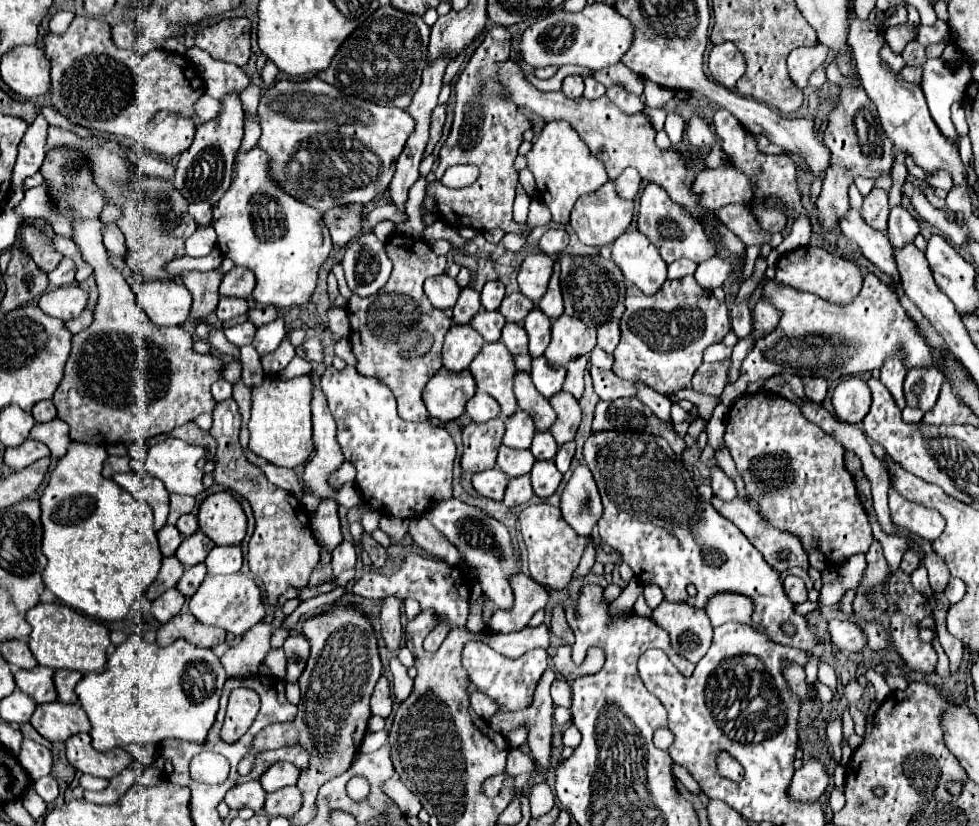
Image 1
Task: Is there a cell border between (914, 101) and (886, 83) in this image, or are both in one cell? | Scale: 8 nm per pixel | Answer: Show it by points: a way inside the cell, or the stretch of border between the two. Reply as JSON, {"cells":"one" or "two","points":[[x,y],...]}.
{"cells":"one","points":[[896,100]]}

